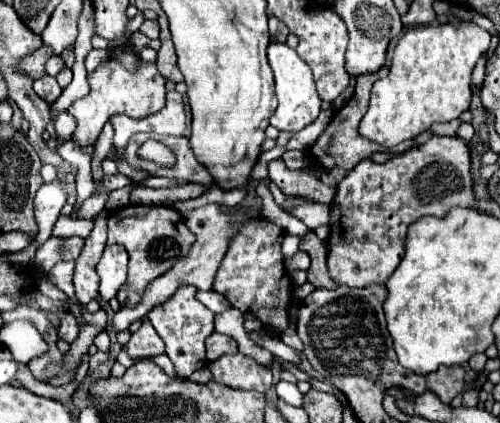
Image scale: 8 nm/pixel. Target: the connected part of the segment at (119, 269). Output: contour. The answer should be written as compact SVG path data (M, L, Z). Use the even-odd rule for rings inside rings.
M106 247L102 259L96 265L96 271L100 275L100 297L104 301L110 301L116 297L122 283L128 279L128 255L124 247Z

